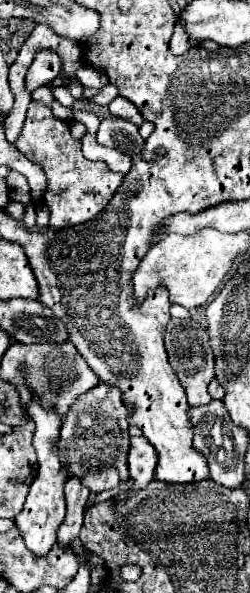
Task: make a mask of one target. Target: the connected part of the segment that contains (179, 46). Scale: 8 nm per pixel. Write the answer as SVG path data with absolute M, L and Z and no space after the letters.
M176 22L175 24L175 32L173 32L173 36L171 36L171 42L169 42L169 50L173 52L173 54L183 54L183 52L187 52L187 48L191 46L189 44L189 37L185 33L184 26L179 24L180 22Z

